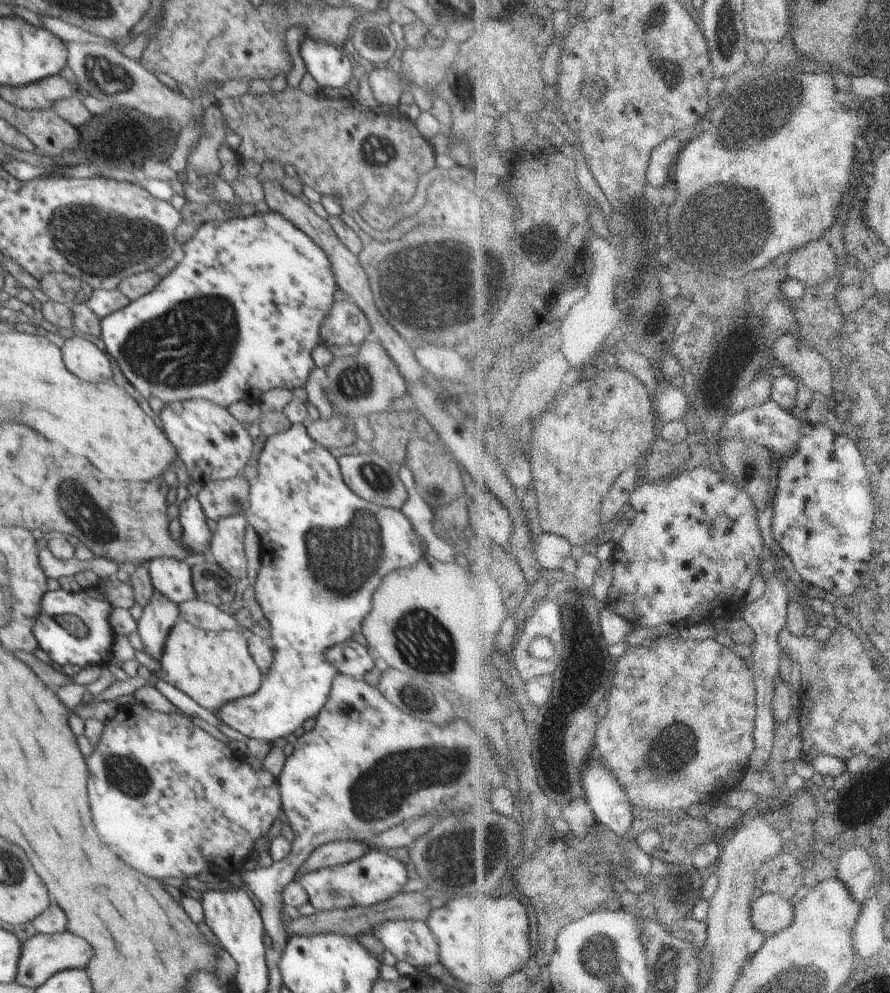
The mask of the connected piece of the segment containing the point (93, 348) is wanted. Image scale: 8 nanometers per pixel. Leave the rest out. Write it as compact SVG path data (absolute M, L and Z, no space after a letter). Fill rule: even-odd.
M67 334L61 351L66 368L80 380L90 383L112 380L112 364L108 356L90 340Z

